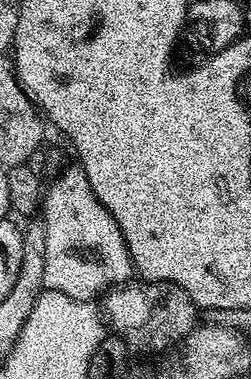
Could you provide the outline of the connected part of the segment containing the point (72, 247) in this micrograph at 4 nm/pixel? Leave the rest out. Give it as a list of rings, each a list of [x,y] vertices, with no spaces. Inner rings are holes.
[[[113,218],[109,221],[42,221],[42,224],[46,231],[44,289],[53,289],[79,301],[91,301],[133,276],[132,257]]]

